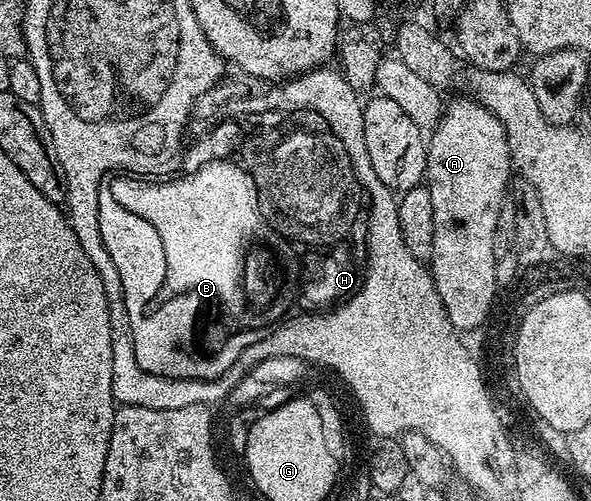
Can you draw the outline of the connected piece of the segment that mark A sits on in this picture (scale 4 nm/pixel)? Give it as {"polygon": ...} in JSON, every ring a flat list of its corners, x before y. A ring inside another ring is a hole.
{"polygon":[[457,97,444,108,440,123,432,128,427,139,425,153,425,178,431,193,431,209,435,209,435,245,431,270,435,289,447,309,451,325,474,327,486,316,493,296,493,254,495,233,501,212,501,203,510,190,509,171,514,170,513,158,507,145,507,133,503,125,472,97]]}

